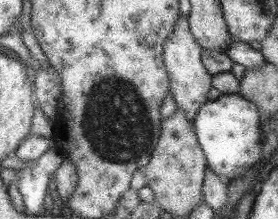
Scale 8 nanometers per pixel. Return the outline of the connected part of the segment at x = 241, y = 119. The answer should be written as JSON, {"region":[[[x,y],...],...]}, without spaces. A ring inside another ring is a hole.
{"region":[[[237,93],[220,94],[217,99],[206,101],[193,121],[198,140],[206,156],[209,156],[210,170],[227,185],[230,179],[246,172],[262,156],[261,112],[258,112],[258,109],[257,104]]]}

